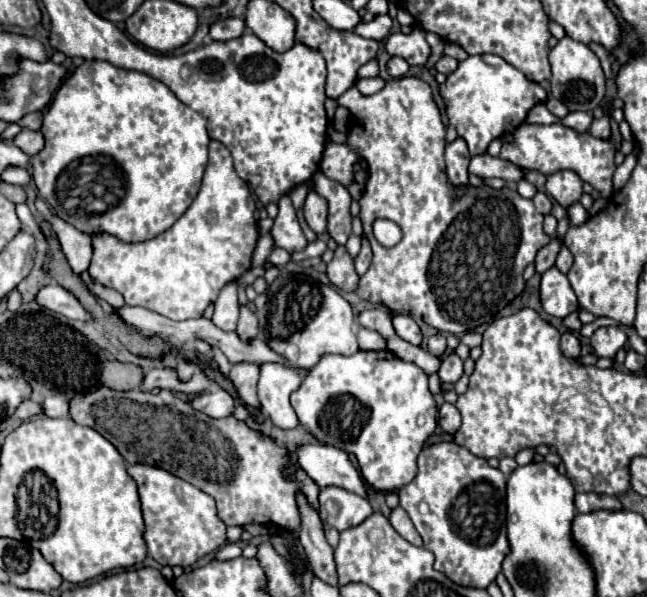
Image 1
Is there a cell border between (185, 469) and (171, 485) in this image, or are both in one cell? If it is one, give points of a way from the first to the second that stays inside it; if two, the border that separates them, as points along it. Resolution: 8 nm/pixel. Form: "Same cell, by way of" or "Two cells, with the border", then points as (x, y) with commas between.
Two cells, with the border (139, 463), (170, 472), (172, 475), (178, 476), (181, 480), (196, 486), (199, 490), (213, 498)

